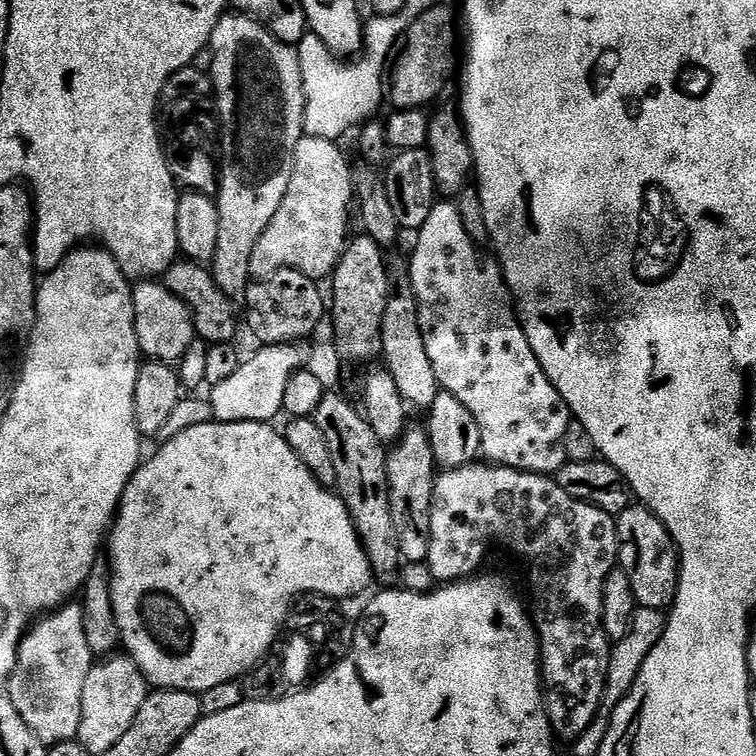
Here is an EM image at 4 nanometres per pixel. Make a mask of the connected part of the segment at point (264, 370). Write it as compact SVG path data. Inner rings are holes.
M297 342L294 344L274 344L269 346L260 346L257 347L257 352L253 354L252 357L241 359L240 365L238 366L238 370L234 370L234 374L230 374L230 378L226 378L223 382L218 382L217 384L211 385L210 392L210 401L212 403L213 408L213 421L222 423L222 424L237 424L238 422L254 422L255 424L263 424L265 422L275 421L275 416L278 417L283 413L284 407L282 406L282 398L286 394L286 382L290 382L290 378L293 374L300 371L301 368L305 367L309 363L308 361L308 347L309 345L304 342Z

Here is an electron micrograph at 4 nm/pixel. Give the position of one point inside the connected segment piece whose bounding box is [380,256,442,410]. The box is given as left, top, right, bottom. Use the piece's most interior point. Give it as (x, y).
(401, 347)

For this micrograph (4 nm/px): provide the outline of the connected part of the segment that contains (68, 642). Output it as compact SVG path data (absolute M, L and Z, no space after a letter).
M69 602L36 621L24 634L16 649L16 668L6 685L6 695L14 702L14 710L22 714L22 722L45 746L61 744L79 737L82 726L82 686L86 686L86 674L90 674L94 657L90 642L86 642L84 629L84 605Z

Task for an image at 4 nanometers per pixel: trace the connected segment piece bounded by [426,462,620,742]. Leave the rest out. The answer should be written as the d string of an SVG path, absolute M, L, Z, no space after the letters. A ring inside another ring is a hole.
M473 462L441 471L430 506L426 567L432 571L433 581L455 582L477 575L491 544L513 552L524 563L528 596L532 599L530 619L536 625L536 637L540 639L540 675L546 689L548 721L557 737L565 736L568 742L575 741L586 726L594 722L604 703L610 641L602 622L602 590L606 574L618 564L620 543L616 537L616 517L570 498L552 476L539 476L537 472L519 472L517 468L491 462Z

